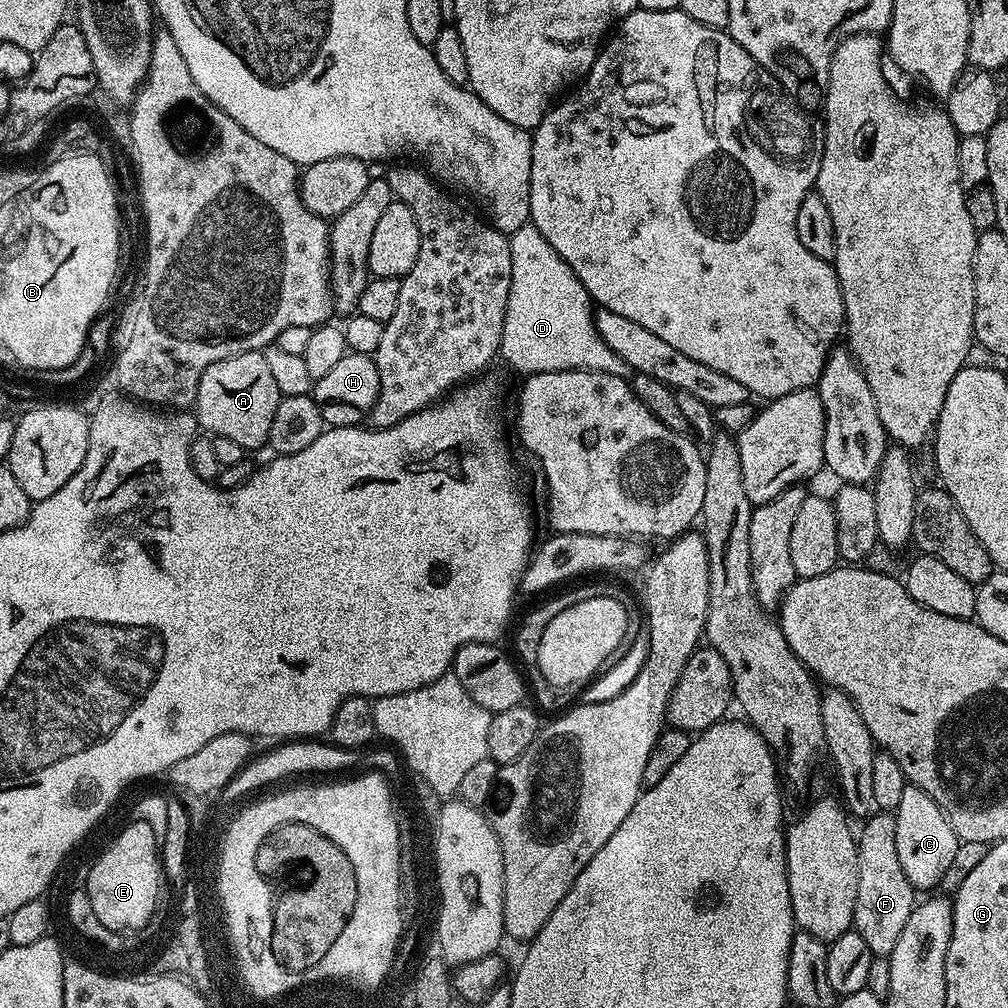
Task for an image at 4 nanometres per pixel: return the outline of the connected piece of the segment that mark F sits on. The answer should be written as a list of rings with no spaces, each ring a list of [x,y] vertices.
[[[880,810],[863,821],[858,832],[858,898],[854,902],[854,930],[870,946],[873,957],[889,957],[898,946],[902,926],[914,907],[914,889],[903,873],[895,841],[895,815]]]

